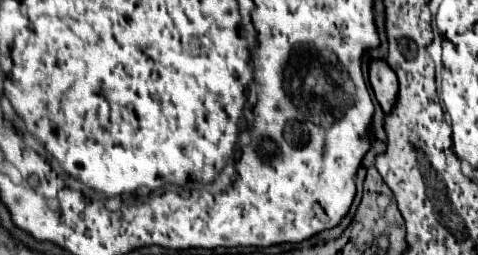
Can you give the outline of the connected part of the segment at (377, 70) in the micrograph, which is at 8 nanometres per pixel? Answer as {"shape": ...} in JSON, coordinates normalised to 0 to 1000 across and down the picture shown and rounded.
{"shape":[[[778,239],[774,247],[774,333],[782,349],[782,373],[787,373],[799,435],[816,443],[833,388],[828,286],[803,239]]]}

